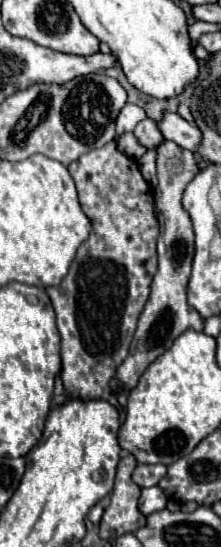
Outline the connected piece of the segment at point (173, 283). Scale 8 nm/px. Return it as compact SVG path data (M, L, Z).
M164 142L156 150L156 170L158 170L158 188L156 188L156 212L160 220L160 236L158 236L158 272L152 280L152 292L144 306L144 312L140 314L138 328L134 334L134 340L130 344L128 358L120 364L116 376L120 384L126 388L134 388L142 376L142 372L148 368L150 362L154 362L162 352L166 352L174 342L174 332L182 334L186 328L192 328L200 332L204 328L204 320L200 314L188 306L186 302L186 290L188 290L188 278L192 270L192 258L194 258L194 230L190 224L188 212L182 208L180 198L186 188L186 184L196 176L198 164L190 150L178 148L174 142Z

